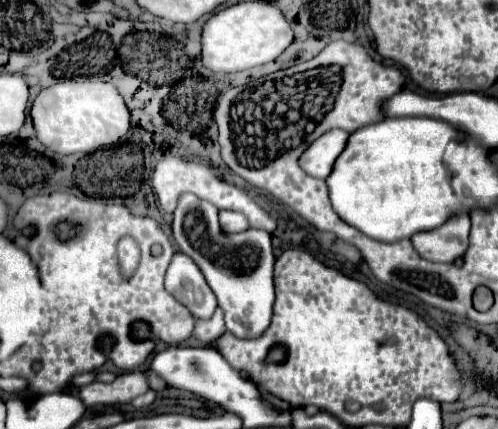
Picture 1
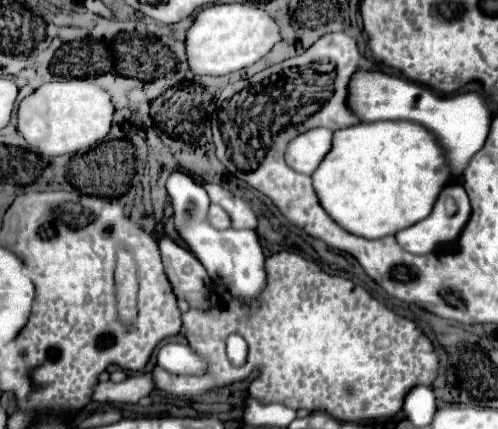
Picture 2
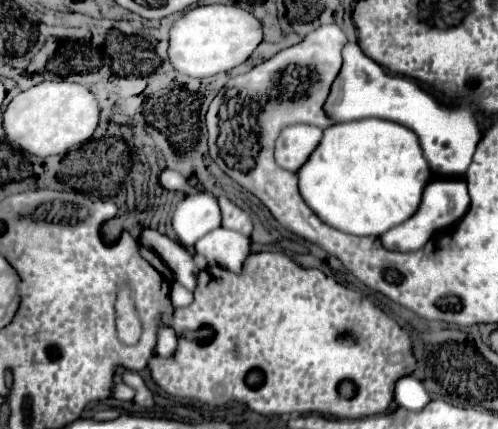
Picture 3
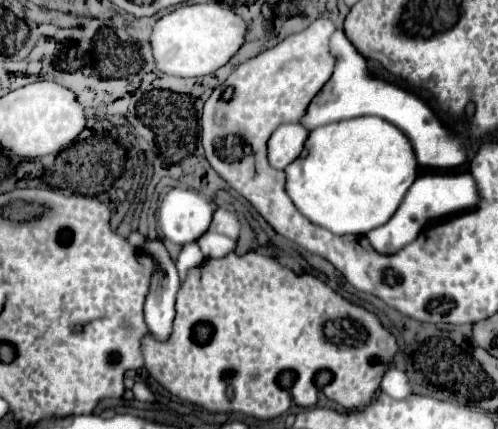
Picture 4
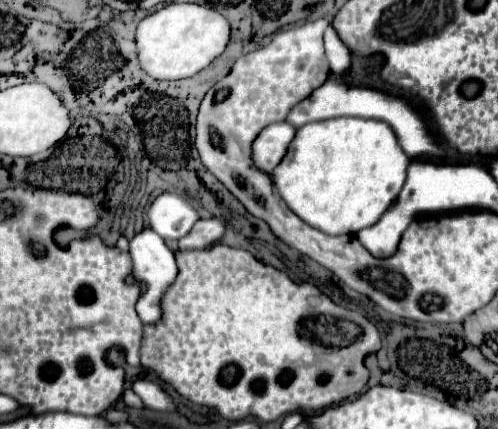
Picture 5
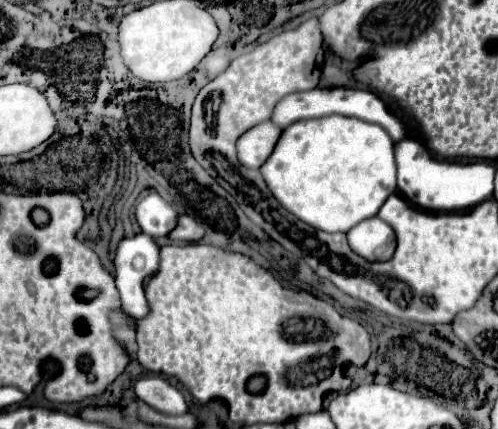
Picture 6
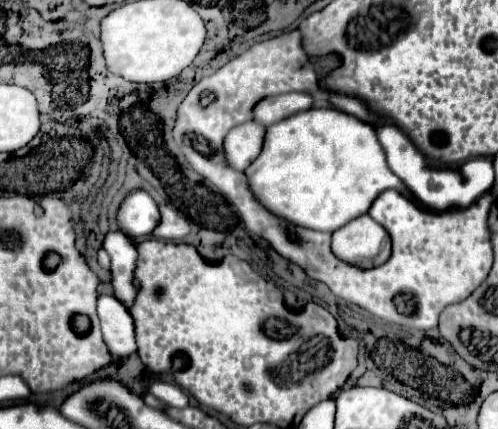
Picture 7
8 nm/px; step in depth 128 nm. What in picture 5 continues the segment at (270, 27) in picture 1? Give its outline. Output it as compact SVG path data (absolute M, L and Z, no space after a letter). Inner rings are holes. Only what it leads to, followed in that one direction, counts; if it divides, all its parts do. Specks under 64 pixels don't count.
M172 2L162 10L146 16L136 30L136 44L142 68L156 80L178 80L190 78L210 66L230 42L230 22L216 10Z

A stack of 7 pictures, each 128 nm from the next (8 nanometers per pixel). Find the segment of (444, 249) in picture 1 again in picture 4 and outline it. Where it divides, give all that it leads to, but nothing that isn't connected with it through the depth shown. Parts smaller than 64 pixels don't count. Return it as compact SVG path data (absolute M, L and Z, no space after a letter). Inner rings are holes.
M424 174L412 184L398 212L384 226L370 230L366 236L380 254L394 254L412 240L416 240L416 236L422 230L422 222L464 212L476 206L476 202L478 202L478 190L470 174Z

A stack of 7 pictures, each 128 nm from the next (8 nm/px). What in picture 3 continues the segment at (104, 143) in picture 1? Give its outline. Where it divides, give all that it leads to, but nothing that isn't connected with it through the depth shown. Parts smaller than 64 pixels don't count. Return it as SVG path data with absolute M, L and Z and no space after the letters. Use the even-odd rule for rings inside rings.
M42 82L20 92L4 112L4 130L12 146L18 146L34 156L66 154L70 148L92 138L100 122L96 96L82 84L74 82Z

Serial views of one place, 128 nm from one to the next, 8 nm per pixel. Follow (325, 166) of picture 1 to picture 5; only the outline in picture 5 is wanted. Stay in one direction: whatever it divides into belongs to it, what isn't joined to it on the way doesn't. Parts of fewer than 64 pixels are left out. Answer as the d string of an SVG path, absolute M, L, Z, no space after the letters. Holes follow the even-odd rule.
M276 122L266 126L252 144L254 164L262 172L272 172L276 164L286 156L290 142L296 136L296 128L286 122Z

